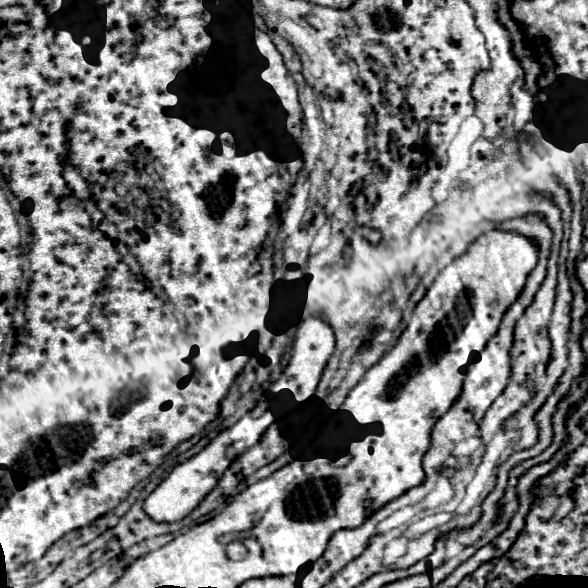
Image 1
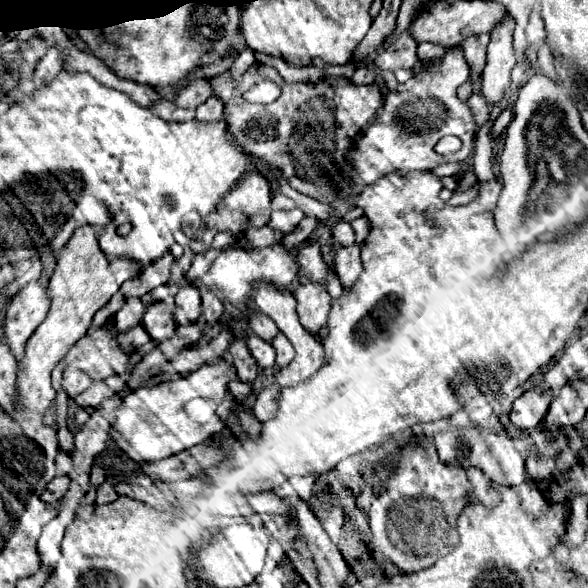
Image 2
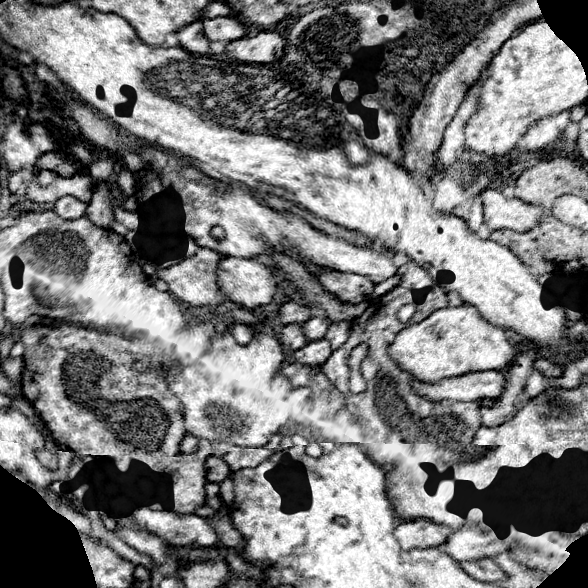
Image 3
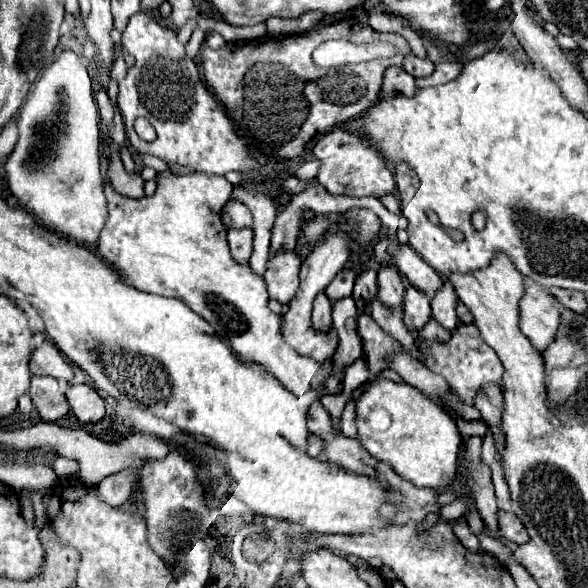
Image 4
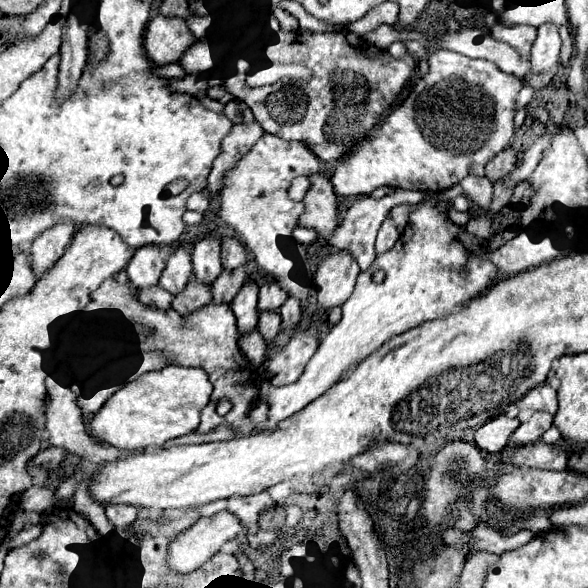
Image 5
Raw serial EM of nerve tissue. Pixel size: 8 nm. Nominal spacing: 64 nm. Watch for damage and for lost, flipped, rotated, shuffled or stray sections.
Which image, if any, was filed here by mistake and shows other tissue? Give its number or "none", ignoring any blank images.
1

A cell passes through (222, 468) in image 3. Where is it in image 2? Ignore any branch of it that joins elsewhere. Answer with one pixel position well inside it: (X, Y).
(213, 111)

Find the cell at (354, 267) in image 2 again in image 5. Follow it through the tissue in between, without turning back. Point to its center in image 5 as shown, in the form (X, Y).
(386, 239)

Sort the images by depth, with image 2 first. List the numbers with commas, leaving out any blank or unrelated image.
2, 4, 5, 3

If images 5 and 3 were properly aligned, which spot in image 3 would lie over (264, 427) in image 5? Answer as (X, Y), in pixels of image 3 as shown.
(411, 267)

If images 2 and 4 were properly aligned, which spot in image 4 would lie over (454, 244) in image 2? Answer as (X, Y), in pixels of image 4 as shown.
(145, 240)

